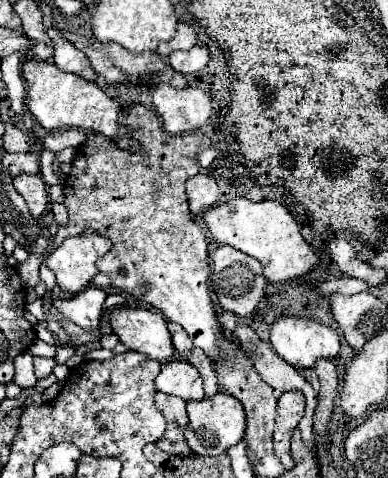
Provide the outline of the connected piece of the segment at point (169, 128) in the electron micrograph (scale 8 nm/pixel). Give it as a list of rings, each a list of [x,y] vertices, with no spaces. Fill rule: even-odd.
[[[158,84],[152,92],[152,104],[156,106],[168,134],[198,130],[214,114],[210,96],[200,88],[176,90],[170,84]]]

